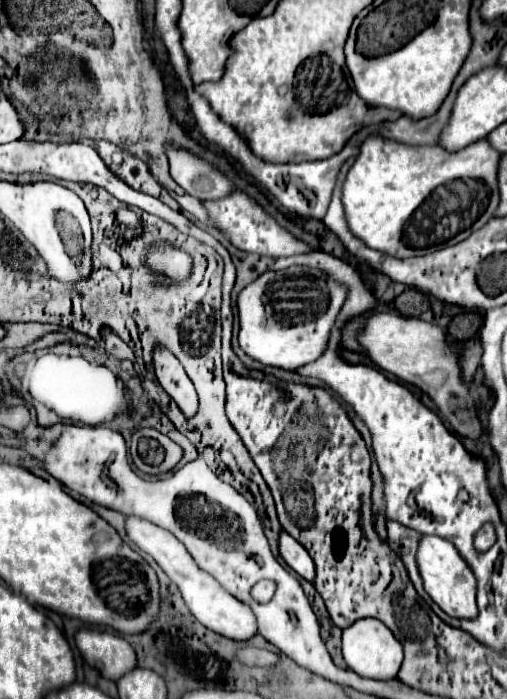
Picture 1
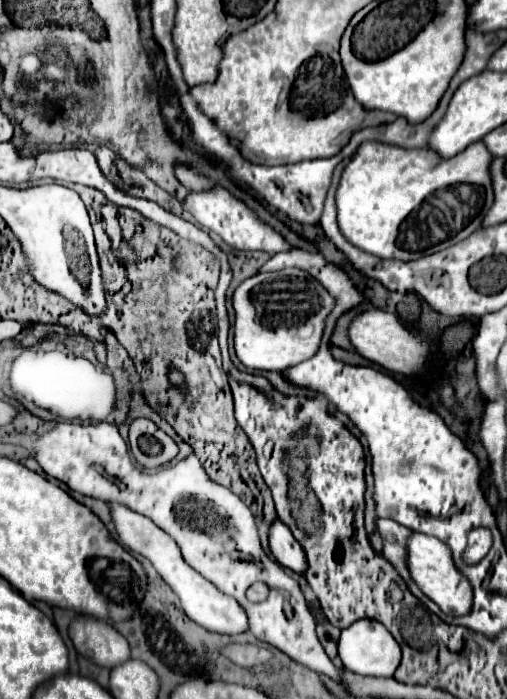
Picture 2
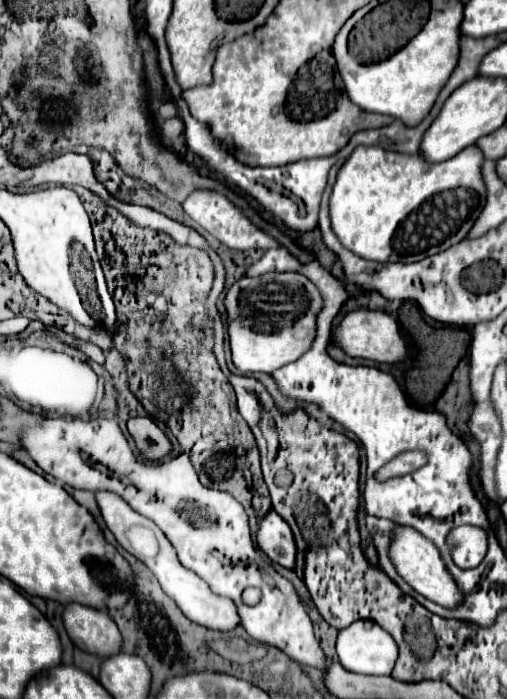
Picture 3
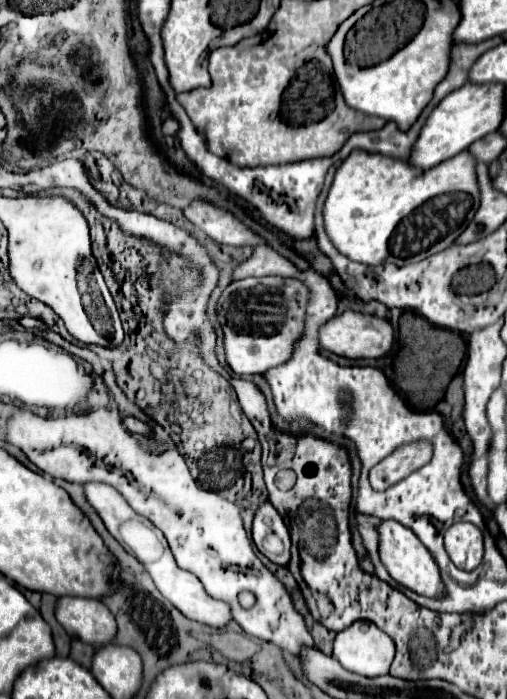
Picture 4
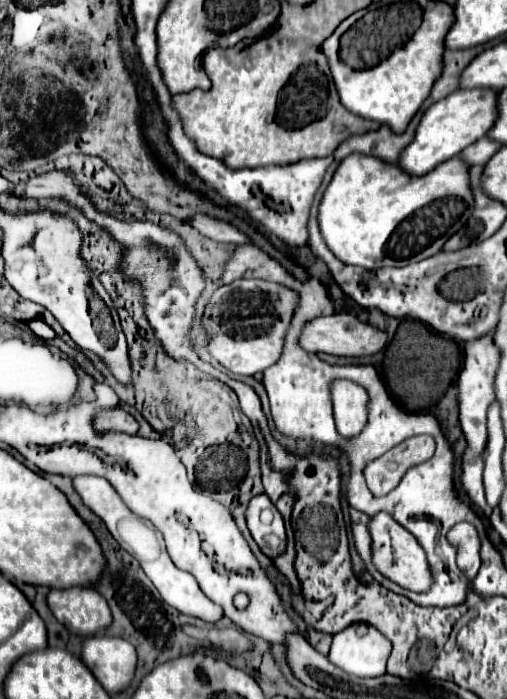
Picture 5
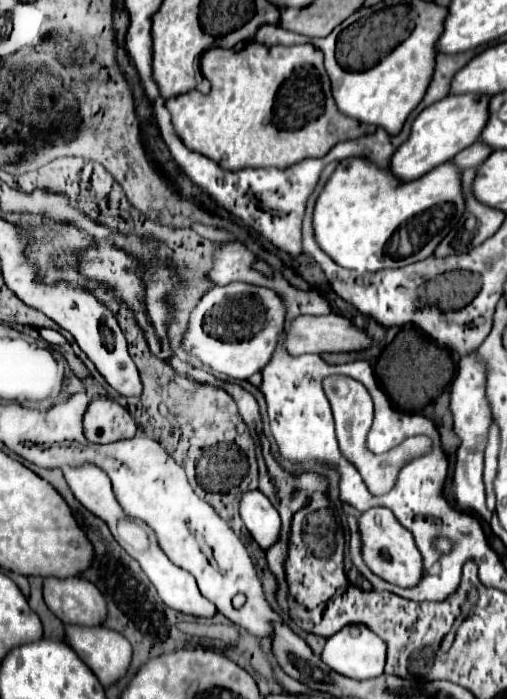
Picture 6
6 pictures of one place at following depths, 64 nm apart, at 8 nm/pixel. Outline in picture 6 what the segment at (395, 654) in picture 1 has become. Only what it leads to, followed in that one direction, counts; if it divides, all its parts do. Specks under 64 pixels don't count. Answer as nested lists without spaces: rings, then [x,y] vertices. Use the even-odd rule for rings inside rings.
[[[354,624],[354,626],[344,626],[340,632],[336,632],[334,636],[328,638],[324,652],[322,652],[322,660],[336,670],[338,674],[344,674],[348,678],[354,680],[368,680],[368,678],[376,678],[384,672],[384,664],[386,664],[386,642],[376,636],[368,626],[364,624]]]

